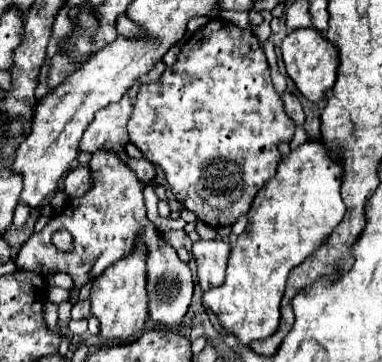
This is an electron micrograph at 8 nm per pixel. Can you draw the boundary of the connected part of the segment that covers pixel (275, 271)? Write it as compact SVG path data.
M307 140L279 162L277 174L255 196L247 214L249 226L239 234L231 250L225 284L203 294L205 306L217 314L221 328L235 336L241 346L277 332L281 320L279 304L291 268L315 252L345 216L339 188L341 166L321 142Z

